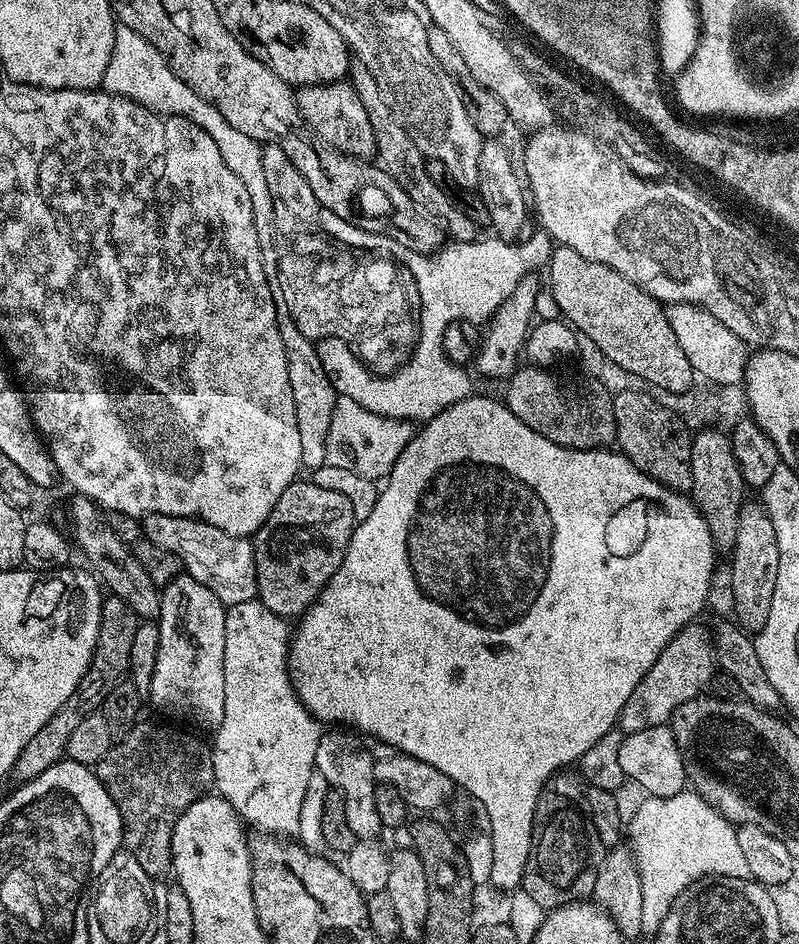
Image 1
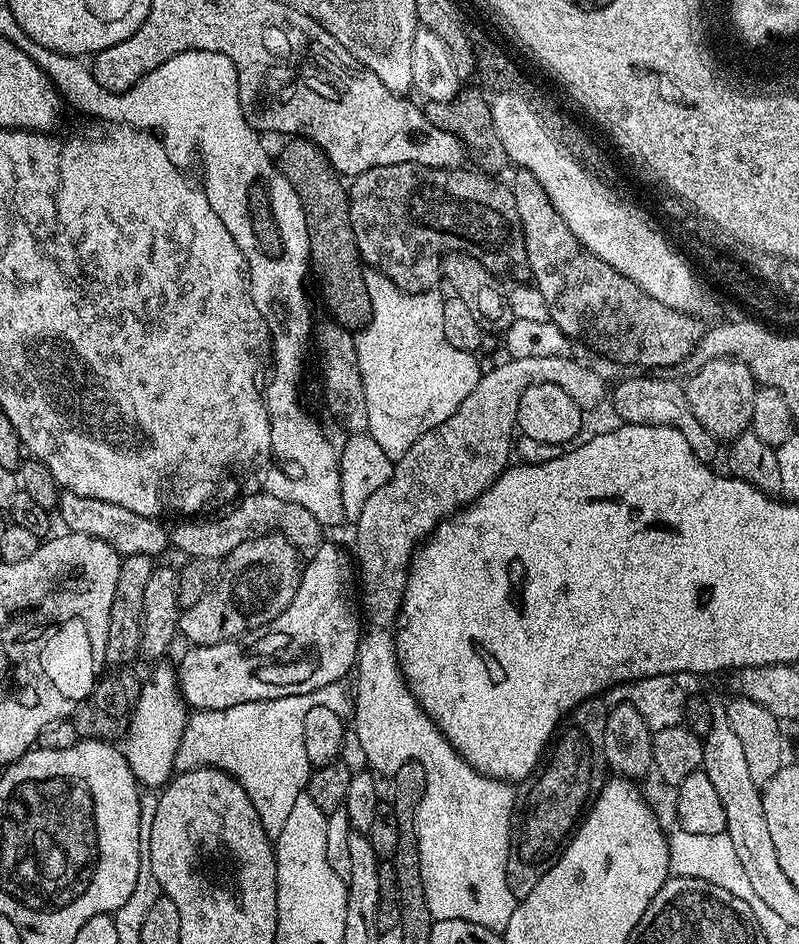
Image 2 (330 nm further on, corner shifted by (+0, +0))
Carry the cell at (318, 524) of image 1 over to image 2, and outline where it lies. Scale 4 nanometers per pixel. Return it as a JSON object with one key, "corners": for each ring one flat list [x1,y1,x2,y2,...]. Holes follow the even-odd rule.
{"corners":[[270,532,267,536,256,536,250,542,242,542,238,550,224,557,218,582,208,591,206,598,181,611,179,635,183,639,185,636,192,646,217,644,245,636,278,618,278,614,294,602,303,573,301,549,280,533]]}

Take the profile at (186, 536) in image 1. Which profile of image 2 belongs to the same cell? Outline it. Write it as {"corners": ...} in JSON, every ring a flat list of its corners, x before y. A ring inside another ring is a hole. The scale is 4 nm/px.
{"corners":[[73,492,59,493,58,513,63,526,69,532,86,534,90,538,98,538,106,542,120,557,142,554,159,558,170,548,170,532,163,528,159,519,134,514,134,510,126,510,126,506,114,506,114,502,102,502,102,498,82,498]]}

